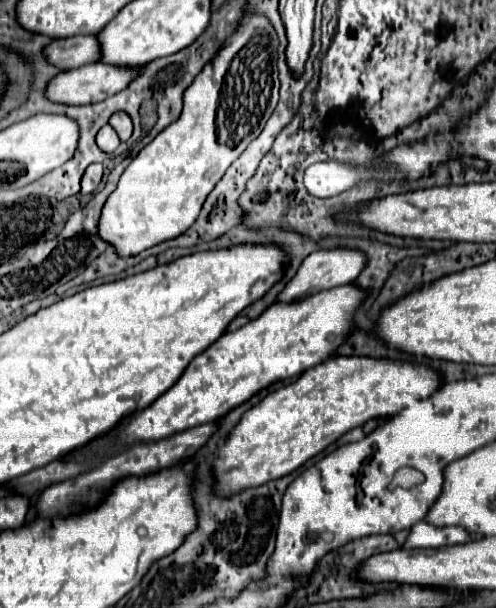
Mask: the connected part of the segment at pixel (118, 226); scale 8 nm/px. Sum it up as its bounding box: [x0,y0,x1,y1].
[99,16,279,258]

